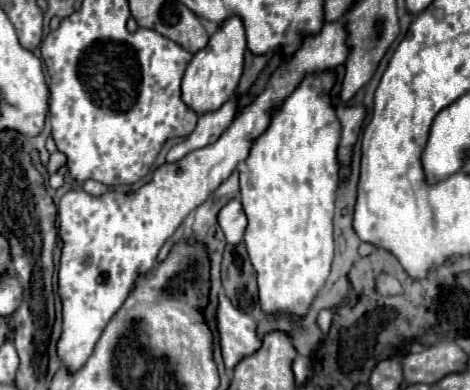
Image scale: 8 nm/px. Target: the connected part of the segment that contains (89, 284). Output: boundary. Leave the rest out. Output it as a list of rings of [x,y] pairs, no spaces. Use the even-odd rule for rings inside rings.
[[[326,22],[320,34],[306,38],[302,48],[290,58],[290,62],[280,66],[280,70],[272,76],[268,88],[228,126],[228,130],[212,146],[194,150],[178,166],[176,164],[160,166],[158,170],[154,170],[152,180],[136,188],[132,194],[126,194],[122,190],[108,190],[106,194],[94,198],[86,194],[84,190],[72,190],[62,196],[58,204],[58,222],[60,222],[58,238],[62,240],[62,258],[60,258],[60,270],[58,270],[58,292],[62,300],[62,334],[56,344],[56,352],[58,352],[62,366],[68,372],[76,372],[78,368],[86,364],[102,330],[106,328],[110,318],[118,312],[118,308],[124,304],[124,300],[128,298],[136,278],[154,268],[160,248],[176,232],[182,220],[202,202],[206,202],[208,196],[220,186],[220,182],[224,182],[224,178],[232,174],[238,162],[248,156],[252,138],[258,138],[268,128],[270,112],[300,84],[300,78],[304,78],[304,74],[336,68],[346,62],[346,56],[348,56],[346,38],[348,38],[348,32],[342,22]]]

